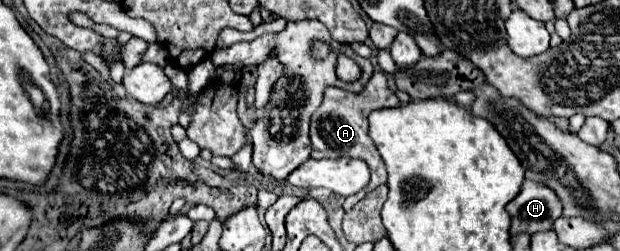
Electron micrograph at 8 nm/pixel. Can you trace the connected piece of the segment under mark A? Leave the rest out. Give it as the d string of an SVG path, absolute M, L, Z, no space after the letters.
M375 71L369 79L369 83L365 85L365 91L359 91L359 93L351 93L351 91L345 91L341 87L327 87L325 89L325 95L323 95L323 103L319 105L319 109L313 113L311 117L311 157L313 159L325 159L325 157L331 157L331 159L337 159L337 157L355 157L355 159L361 159L369 165L369 171L371 171L371 181L369 185L359 191L357 195L351 195L345 199L343 203L343 209L349 211L357 201L361 201L369 191L373 191L375 187L383 185L387 181L387 171L385 171L385 165L381 161L381 157L377 155L377 149L371 141L371 137L367 135L367 115L373 111L373 109L379 109L379 107L397 107L399 105L399 99L393 95L393 91L387 87L387 77L385 73L381 71Z

